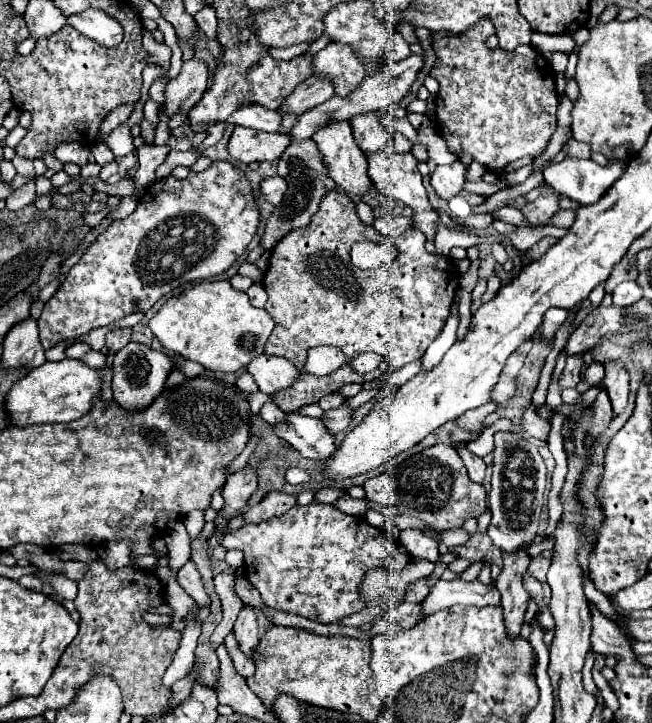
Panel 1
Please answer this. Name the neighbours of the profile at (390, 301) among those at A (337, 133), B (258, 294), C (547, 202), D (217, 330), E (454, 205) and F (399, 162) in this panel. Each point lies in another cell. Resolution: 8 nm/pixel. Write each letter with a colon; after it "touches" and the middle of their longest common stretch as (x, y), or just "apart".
A: touches (347, 194)
B: touches (266, 294)
C: apart
D: touches (272, 329)
E: apart
F: touches (421, 232)

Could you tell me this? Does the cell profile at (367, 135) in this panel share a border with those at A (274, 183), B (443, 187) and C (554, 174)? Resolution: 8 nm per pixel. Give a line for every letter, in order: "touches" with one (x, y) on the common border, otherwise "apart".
A: apart
B: apart
C: apart

